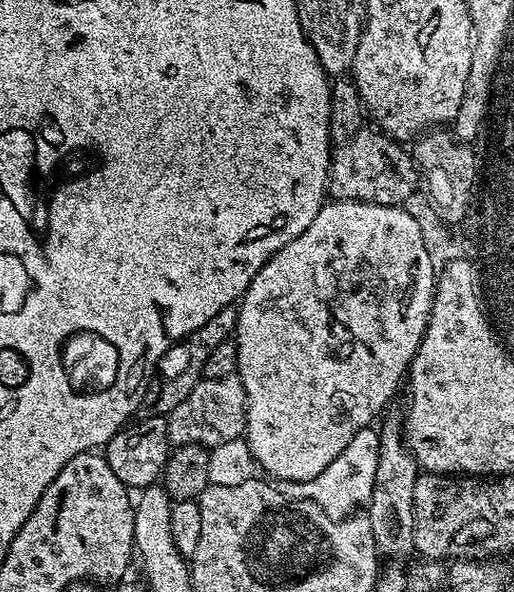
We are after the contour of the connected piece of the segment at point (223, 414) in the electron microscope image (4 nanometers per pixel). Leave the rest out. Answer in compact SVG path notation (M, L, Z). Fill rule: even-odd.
M239 375L226 378L201 378L186 394L185 400L169 412L168 443L172 446L197 444L211 450L222 442L234 442L245 435L248 422L248 399Z

